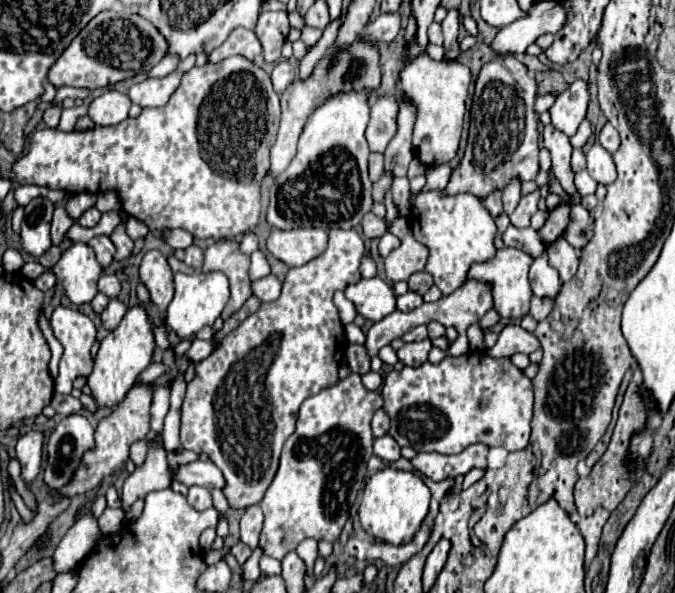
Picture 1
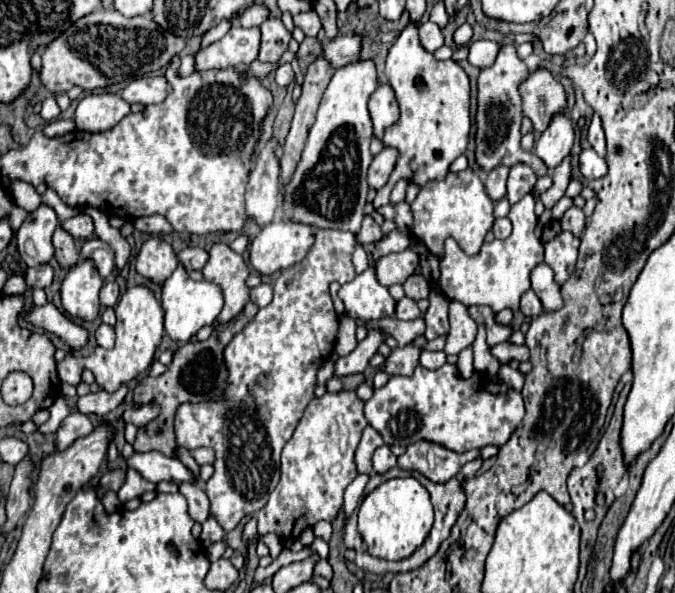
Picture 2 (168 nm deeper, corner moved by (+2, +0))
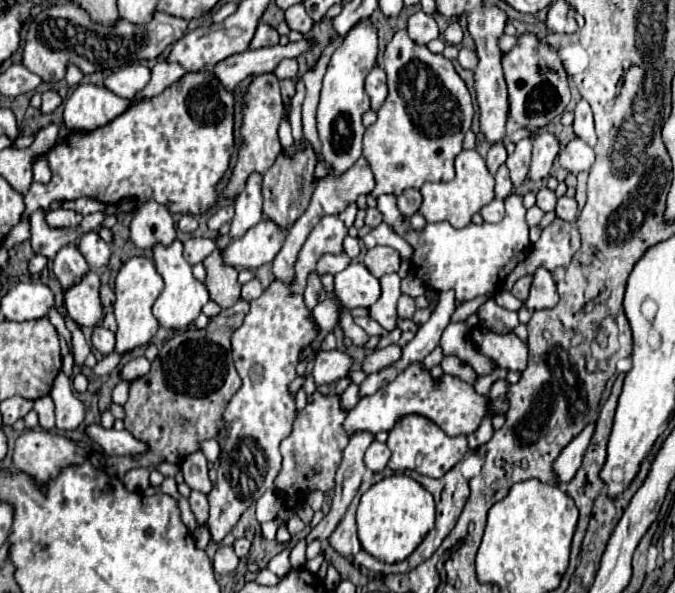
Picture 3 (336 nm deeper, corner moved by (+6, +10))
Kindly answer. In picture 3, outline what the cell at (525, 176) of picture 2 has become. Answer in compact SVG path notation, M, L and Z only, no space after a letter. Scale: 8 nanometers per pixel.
M523 138L521 142L517 142L515 152L507 158L507 168L515 188L529 178L529 160L531 160L531 140Z

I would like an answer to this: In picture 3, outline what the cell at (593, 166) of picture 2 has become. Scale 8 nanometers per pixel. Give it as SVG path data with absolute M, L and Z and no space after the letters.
M581 138L571 140L559 152L559 164L573 174L589 170L593 166L593 162L595 162L595 150L587 142L583 142Z

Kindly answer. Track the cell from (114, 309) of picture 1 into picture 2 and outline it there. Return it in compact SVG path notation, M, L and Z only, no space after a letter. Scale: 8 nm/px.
M101 324L95 332L95 340L97 340L97 346L101 346L101 348L113 348L113 344L115 344L113 328L107 324Z

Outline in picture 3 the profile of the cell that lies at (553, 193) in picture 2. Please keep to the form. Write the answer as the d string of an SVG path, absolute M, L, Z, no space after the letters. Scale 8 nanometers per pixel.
M541 188L541 190L537 192L537 206L539 206L543 212L555 210L555 202L557 202L557 196L555 196L553 190Z

